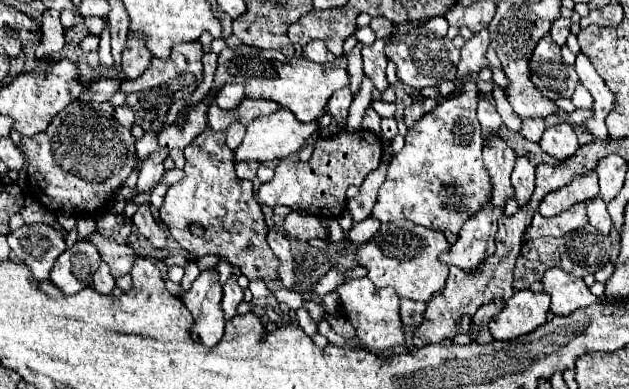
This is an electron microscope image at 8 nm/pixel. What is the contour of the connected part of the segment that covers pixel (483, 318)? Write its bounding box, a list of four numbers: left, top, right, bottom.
[472,301,503,343]

